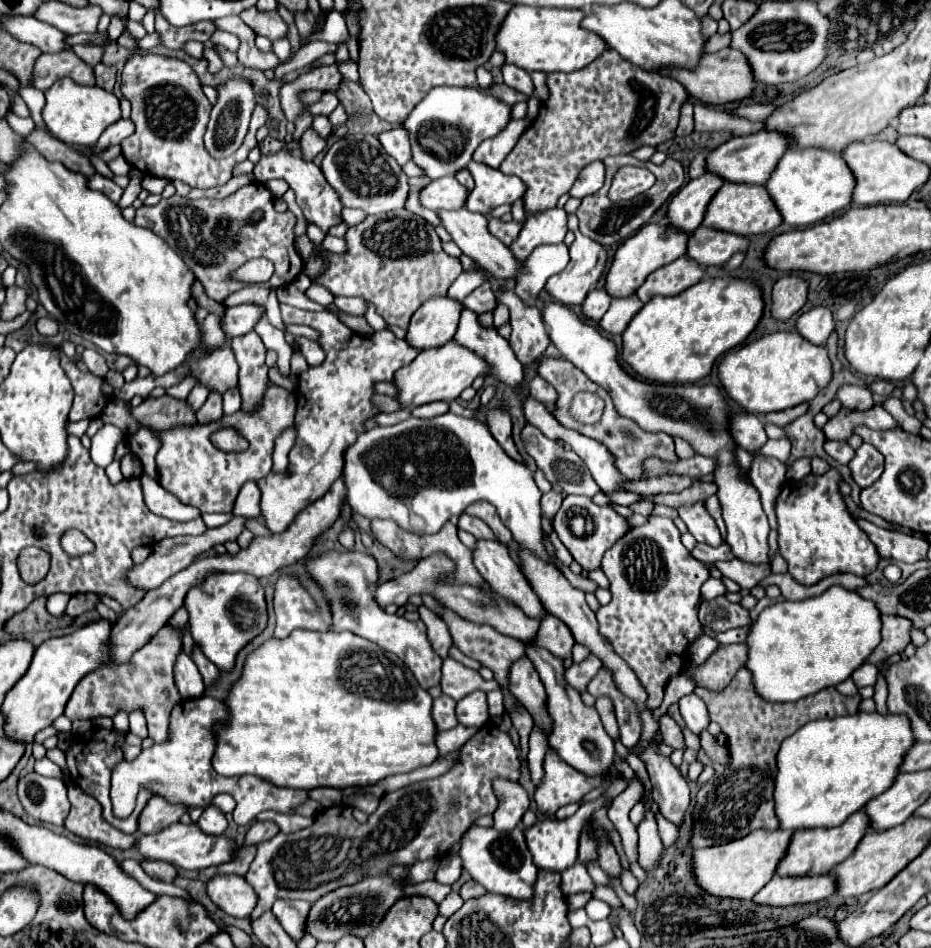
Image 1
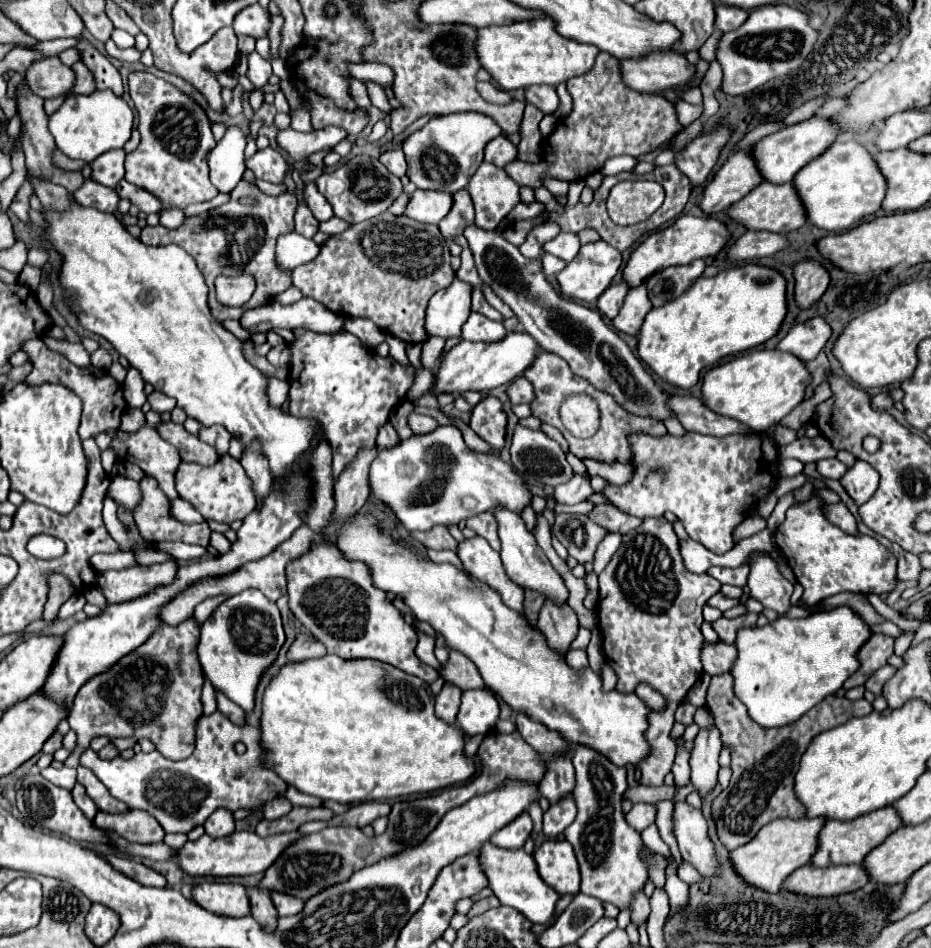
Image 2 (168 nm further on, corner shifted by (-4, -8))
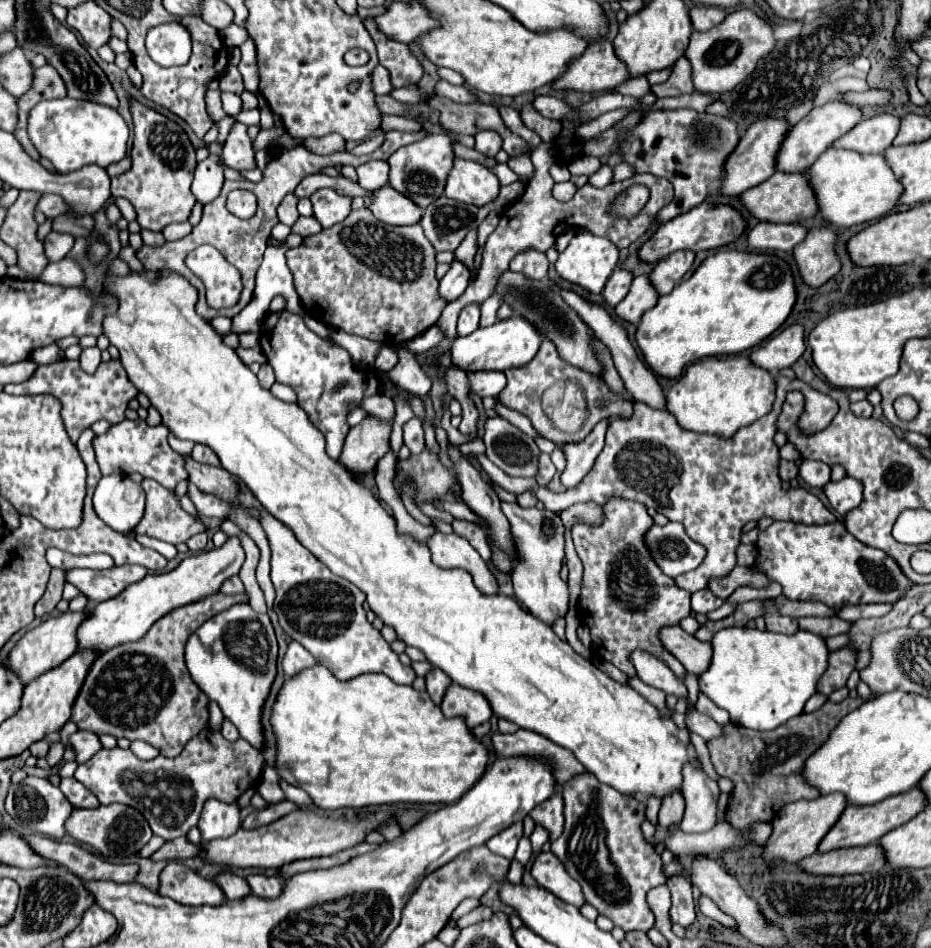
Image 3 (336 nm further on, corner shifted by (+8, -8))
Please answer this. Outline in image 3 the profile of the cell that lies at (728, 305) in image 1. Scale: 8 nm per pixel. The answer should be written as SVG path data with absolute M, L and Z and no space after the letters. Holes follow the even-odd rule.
M722 250L708 256L688 280L674 286L670 294L660 296L658 304L644 312L636 328L636 344L654 374L674 380L682 376L688 364L700 358L730 356L760 344L764 338L768 338L774 330L782 326L794 302L796 302L794 280L790 266L784 260L768 254Z

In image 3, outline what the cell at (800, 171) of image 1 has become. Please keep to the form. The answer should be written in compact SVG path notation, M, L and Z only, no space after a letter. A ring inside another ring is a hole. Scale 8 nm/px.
M830 146L804 172L810 176L810 184L818 202L818 214L834 228L848 228L886 216L896 206L902 192L902 184L898 184L882 154L870 156Z

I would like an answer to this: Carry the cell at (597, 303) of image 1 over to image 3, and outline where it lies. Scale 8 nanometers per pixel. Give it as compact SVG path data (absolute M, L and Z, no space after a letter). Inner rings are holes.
M616 270L616 272L608 278L608 282L606 282L604 290L602 290L604 304L606 304L608 308L614 308L614 306L626 296L630 284L632 284L632 274L626 272L626 270Z

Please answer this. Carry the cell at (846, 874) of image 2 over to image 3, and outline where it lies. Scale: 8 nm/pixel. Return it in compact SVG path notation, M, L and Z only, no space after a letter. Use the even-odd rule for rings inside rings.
M878 844L864 848L842 848L826 854L812 854L798 864L804 872L814 876L844 876L844 874L866 874L884 868L884 856Z

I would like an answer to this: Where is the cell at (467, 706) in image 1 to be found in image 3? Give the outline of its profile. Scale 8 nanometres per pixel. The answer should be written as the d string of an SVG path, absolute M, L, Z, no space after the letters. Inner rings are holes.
M450 684L444 700L440 704L446 718L466 718L466 726L474 728L490 720L492 708L488 708L488 700L470 688L460 684Z

